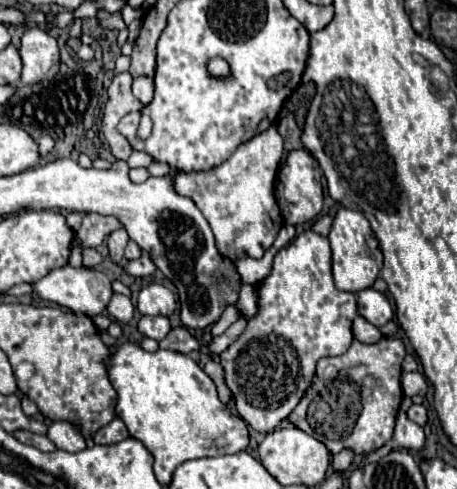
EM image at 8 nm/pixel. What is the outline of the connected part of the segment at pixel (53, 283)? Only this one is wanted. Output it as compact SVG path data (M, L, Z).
M63 266L63 268L57 268L57 270L51 270L47 276L43 276L41 280L33 282L33 292L39 294L43 300L49 300L49 302L55 302L63 308L69 308L77 314L87 314L87 316L95 316L95 314L101 314L113 294L111 290L111 282L109 278L103 274L103 272L97 272L97 270L91 270L91 268L73 268L73 266Z

